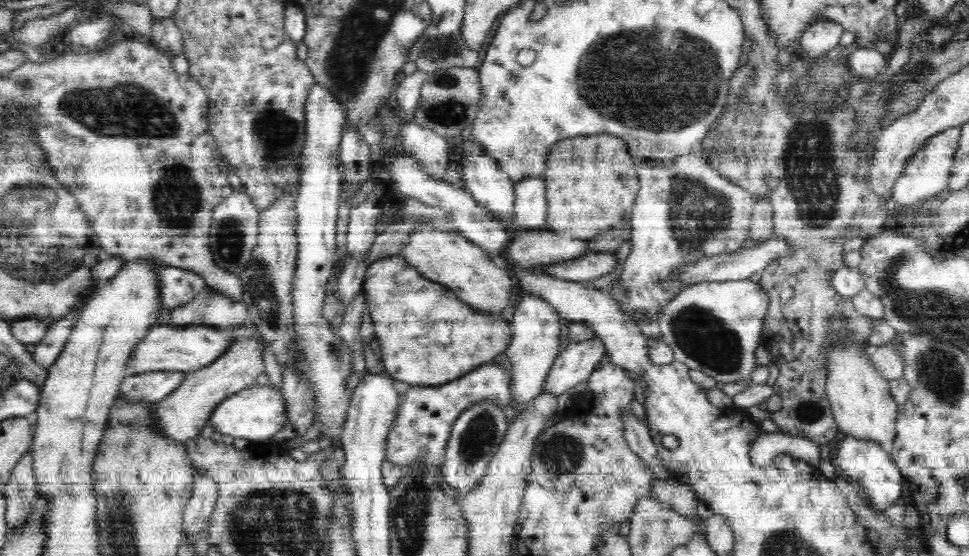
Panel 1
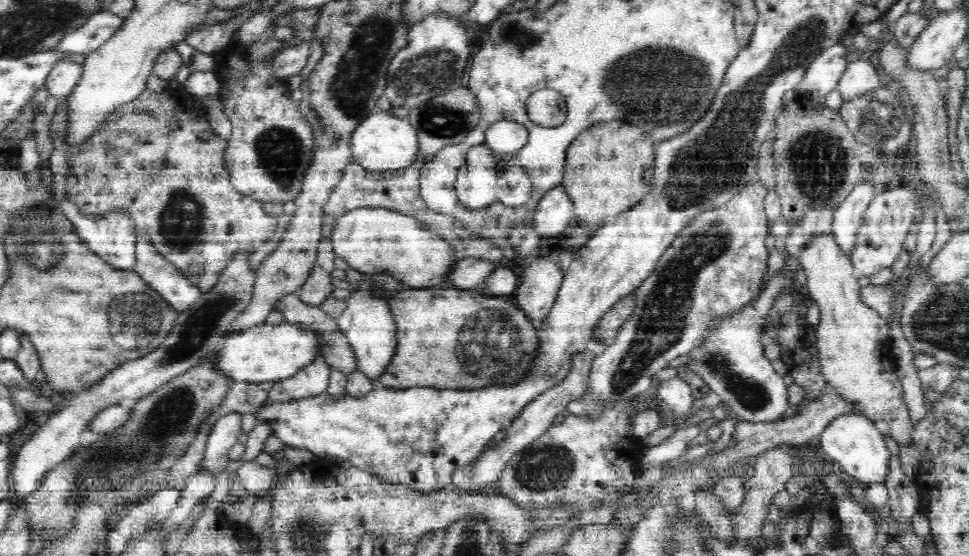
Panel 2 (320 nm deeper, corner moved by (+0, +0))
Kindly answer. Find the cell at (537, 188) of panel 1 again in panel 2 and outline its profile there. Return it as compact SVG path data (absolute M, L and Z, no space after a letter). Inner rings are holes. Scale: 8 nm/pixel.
M562 185L550 188L540 198L534 212L534 227L537 233L541 237L556 238L575 223L574 205L563 192Z

